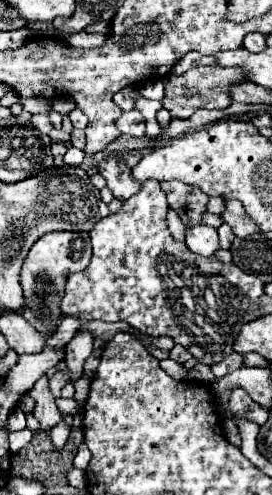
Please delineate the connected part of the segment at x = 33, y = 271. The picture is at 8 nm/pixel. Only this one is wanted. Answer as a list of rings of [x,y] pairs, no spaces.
[[[50,232],[44,234],[30,248],[20,272],[20,284],[24,290],[24,306],[20,308],[20,314],[40,334],[52,334],[54,328],[58,326],[62,316],[60,300],[64,296],[66,278],[72,272],[84,270],[90,264],[90,256],[92,256],[90,236],[86,232]]]

